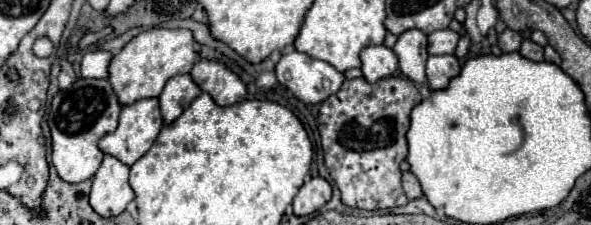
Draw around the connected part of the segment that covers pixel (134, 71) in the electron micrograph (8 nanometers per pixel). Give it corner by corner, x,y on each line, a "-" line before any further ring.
149,29
133,37
109,63
109,85
121,105
133,105
139,99
159,97
167,79
189,73
197,61
195,39
189,29

